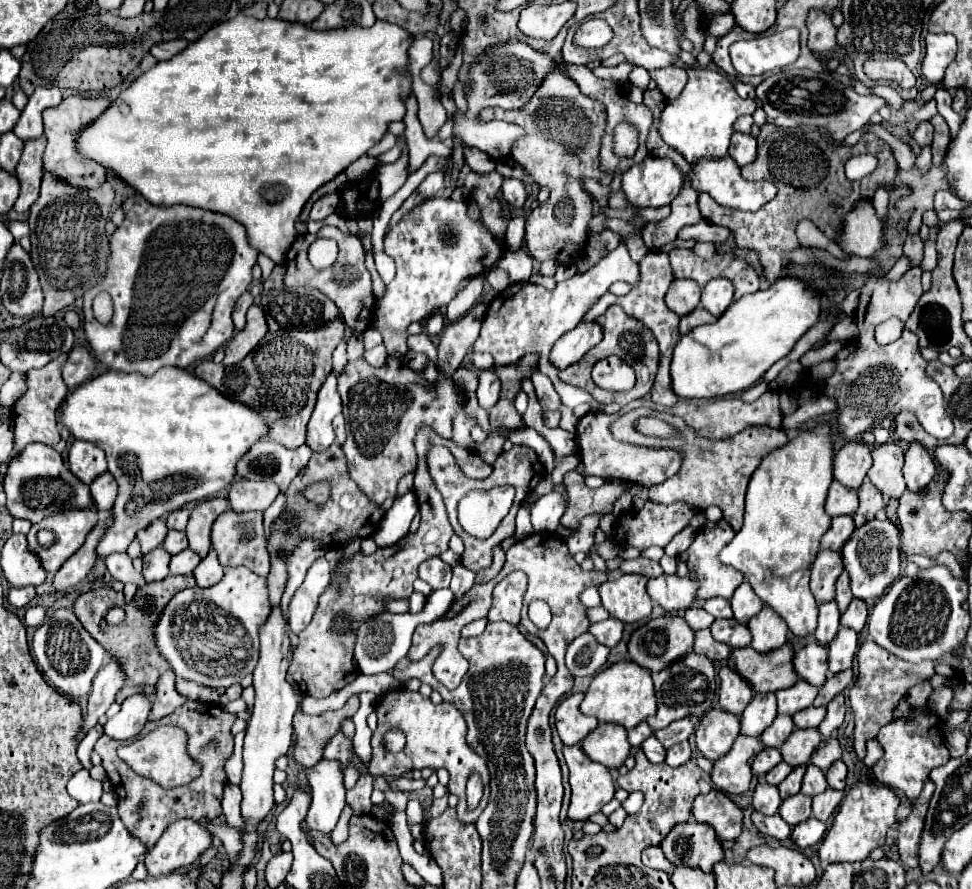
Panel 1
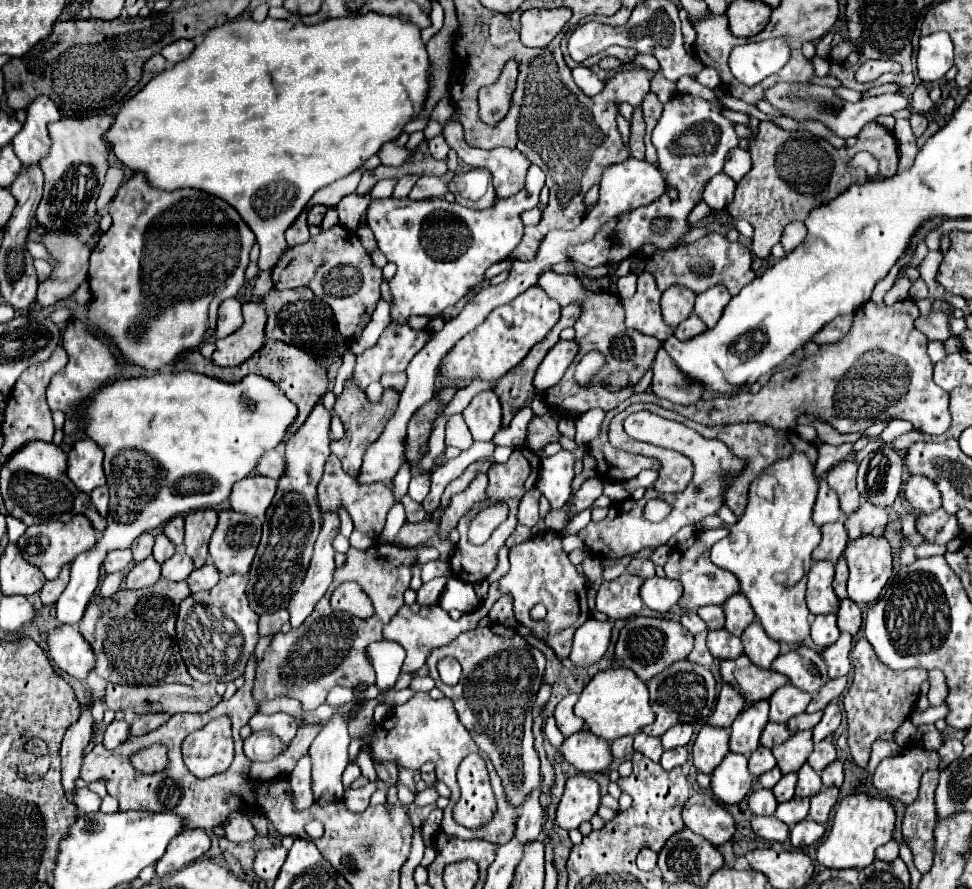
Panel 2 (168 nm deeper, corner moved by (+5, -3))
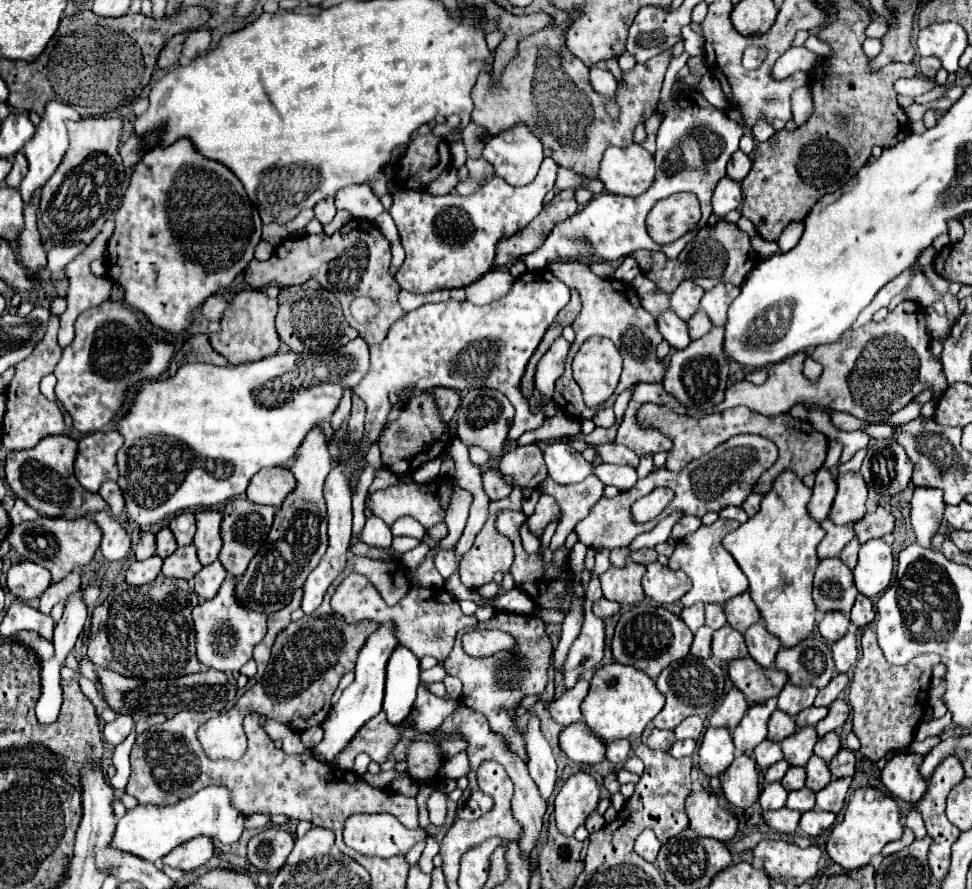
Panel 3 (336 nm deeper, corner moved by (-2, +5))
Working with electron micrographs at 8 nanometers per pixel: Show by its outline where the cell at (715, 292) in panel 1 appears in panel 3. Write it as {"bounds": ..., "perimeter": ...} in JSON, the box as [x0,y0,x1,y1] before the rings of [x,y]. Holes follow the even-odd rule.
{"bounds":[700,282,740,326],"perimeter":[[[728,282],[716,284],[712,290],[708,290],[700,302],[700,308],[708,314],[714,326],[724,326],[726,324],[726,312],[728,306],[736,300],[740,294],[740,288]]]}

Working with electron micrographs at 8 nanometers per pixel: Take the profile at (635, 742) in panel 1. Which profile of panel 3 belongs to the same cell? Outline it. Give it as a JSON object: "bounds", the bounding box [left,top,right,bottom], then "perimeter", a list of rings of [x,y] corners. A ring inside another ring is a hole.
{"bounds":[606,740,630,766],"perimeter":[[[612,740],[606,744],[606,760],[620,766],[630,756],[630,742],[628,740]]]}

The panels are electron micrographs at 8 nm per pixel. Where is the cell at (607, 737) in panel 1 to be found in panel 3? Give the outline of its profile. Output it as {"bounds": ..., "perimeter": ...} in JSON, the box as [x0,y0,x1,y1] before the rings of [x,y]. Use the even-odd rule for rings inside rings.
{"bounds":[560,722,606,764],"perimeter":[[[574,722],[562,728],[560,748],[578,764],[598,764],[606,758],[606,744],[596,738],[584,722]]]}

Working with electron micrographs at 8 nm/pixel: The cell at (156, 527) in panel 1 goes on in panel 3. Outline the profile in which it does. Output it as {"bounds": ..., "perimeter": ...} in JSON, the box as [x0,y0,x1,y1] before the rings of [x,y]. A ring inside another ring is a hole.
{"bounds":[136,532,156,560],"perimeter":[[[144,532],[136,546],[136,560],[146,560],[156,554],[156,538],[152,532]]]}

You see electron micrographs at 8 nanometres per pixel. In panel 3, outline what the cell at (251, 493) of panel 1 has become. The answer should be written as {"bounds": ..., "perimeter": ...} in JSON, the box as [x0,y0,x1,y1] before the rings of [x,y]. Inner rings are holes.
{"bounds":[246,466,296,508],"perimeter":[[[272,466],[262,468],[252,480],[246,490],[248,500],[256,504],[270,504],[280,508],[284,498],[296,488],[296,478],[286,466]]]}

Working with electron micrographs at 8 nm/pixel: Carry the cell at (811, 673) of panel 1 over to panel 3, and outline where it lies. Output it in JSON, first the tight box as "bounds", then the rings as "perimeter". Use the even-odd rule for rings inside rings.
{"bounds":[774,638,834,688],"perimeter":[[[808,638],[794,648],[780,648],[774,666],[788,672],[794,686],[824,688],[834,674],[832,652],[822,638]]]}

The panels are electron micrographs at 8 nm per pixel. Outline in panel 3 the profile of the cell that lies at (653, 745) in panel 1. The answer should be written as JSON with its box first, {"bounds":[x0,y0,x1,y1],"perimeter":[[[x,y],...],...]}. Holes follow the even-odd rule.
{"bounds":[642,724,674,750],"perimeter":[[[652,724],[642,734],[642,742],[652,750],[668,750],[674,744],[674,732],[672,730],[658,730]]]}

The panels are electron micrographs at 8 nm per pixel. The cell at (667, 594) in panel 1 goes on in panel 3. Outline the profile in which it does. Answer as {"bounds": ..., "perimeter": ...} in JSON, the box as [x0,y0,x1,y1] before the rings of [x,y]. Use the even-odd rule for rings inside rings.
{"bounds":[642,562,690,604],"perimeter":[[[652,562],[646,566],[642,588],[648,598],[660,604],[672,604],[688,592],[690,580],[688,576],[684,576],[684,572],[674,572],[660,562]]]}

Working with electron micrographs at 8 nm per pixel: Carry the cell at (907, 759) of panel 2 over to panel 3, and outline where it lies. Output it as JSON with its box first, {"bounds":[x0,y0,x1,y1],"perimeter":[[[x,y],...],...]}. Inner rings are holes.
{"bounds":[880,754,926,804],"perimeter":[[[898,754],[884,766],[880,778],[894,798],[916,804],[924,796],[926,780],[918,772],[920,762],[920,754]]]}

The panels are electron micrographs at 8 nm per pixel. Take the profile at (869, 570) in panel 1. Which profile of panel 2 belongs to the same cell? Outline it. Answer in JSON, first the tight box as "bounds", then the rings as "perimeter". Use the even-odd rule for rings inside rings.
{"bounds":[843,536,893,608],"perimeter":[[[861,536],[861,538],[847,544],[843,556],[845,556],[847,566],[849,566],[849,580],[847,580],[849,598],[855,604],[859,604],[861,608],[871,606],[879,598],[883,586],[887,584],[887,580],[893,574],[889,542],[885,538],[881,538],[881,536]]]}

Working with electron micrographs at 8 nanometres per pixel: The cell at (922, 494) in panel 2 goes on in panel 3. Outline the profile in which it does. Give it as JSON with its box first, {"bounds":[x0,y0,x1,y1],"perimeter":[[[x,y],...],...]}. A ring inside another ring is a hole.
{"bounds":[910,488,944,548],"perimeter":[[[916,488],[912,496],[910,522],[916,540],[924,548],[932,548],[932,536],[938,532],[944,516],[942,492],[934,488]]]}

